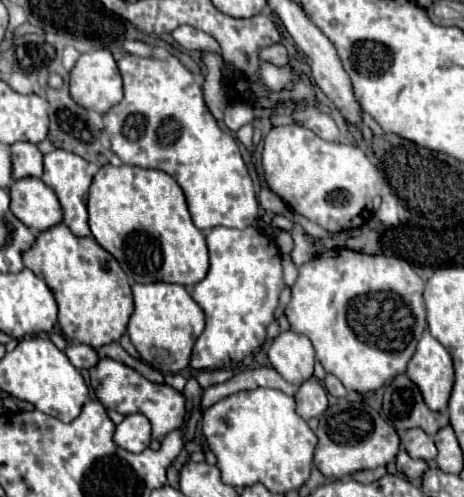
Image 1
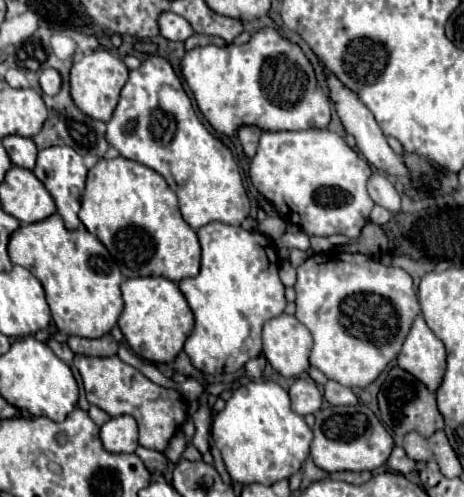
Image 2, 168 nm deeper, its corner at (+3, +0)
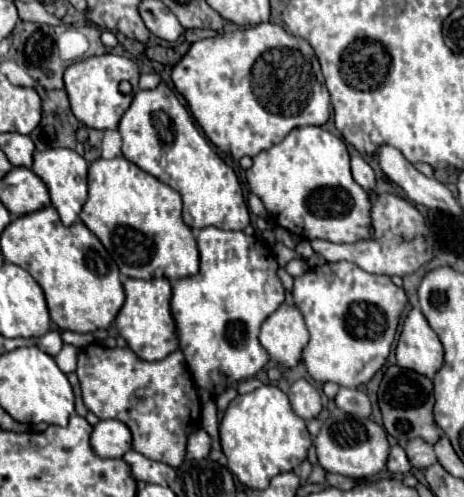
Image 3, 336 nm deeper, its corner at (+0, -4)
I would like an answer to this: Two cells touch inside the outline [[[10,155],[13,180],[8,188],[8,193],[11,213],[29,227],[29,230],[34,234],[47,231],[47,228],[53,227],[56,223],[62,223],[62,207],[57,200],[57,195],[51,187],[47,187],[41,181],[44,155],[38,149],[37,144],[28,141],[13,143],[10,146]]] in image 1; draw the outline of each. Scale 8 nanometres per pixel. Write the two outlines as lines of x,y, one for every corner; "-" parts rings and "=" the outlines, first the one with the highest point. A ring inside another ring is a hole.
28,141
16,142
10,146
13,179
23,177
41,178
43,174
43,154
37,144
=
41,178
13,179
8,193
11,213
34,234
63,222
62,207
57,195

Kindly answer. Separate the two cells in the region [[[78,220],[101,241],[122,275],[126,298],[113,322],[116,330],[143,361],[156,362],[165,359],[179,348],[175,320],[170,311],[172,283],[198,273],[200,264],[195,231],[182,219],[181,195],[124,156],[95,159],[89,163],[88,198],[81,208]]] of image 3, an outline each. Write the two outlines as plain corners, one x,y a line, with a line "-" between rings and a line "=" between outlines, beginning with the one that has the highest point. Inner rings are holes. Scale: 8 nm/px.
124,156
89,163
88,198
78,220
101,241
123,279
165,278
172,284
199,272
195,231
183,222
181,195
=
124,278
122,284
126,298
113,322
116,330
143,361
156,362
165,359
179,348
175,320
170,311
171,282
165,278

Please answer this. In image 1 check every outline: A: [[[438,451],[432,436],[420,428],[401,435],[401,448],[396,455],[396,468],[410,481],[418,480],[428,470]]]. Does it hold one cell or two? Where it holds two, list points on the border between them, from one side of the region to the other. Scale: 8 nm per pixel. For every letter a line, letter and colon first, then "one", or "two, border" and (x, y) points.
A: two, border (401, 446), (413, 458), (420, 458), (430, 463)

